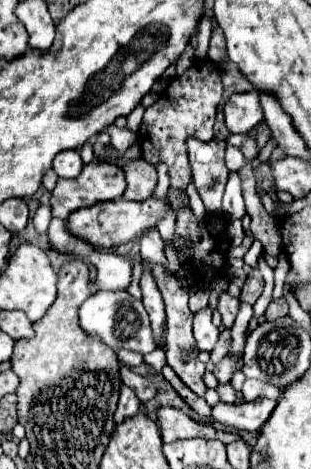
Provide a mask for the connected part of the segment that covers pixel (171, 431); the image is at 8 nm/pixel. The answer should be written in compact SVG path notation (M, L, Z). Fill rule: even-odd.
M160 407L156 411L156 415L158 415L162 443L172 443L172 441L190 439L190 437L220 439L222 443L232 443L232 441L240 439L240 435L234 431L216 431L212 425L198 423L174 407Z

